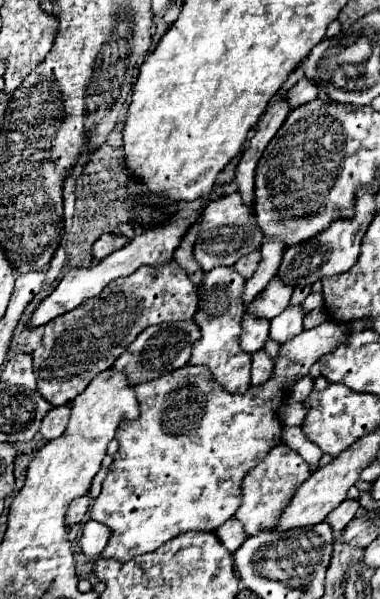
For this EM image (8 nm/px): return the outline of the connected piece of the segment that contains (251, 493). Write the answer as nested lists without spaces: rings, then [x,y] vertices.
[[[285,443],[273,447],[271,453],[255,469],[251,469],[243,477],[241,505],[239,505],[239,509],[237,509],[237,513],[233,517],[243,523],[247,535],[259,535],[261,531],[271,531],[277,525],[277,519],[281,517],[281,511],[293,499],[297,487],[309,475],[311,475],[311,467],[301,459],[301,455],[297,451],[293,451]]]

